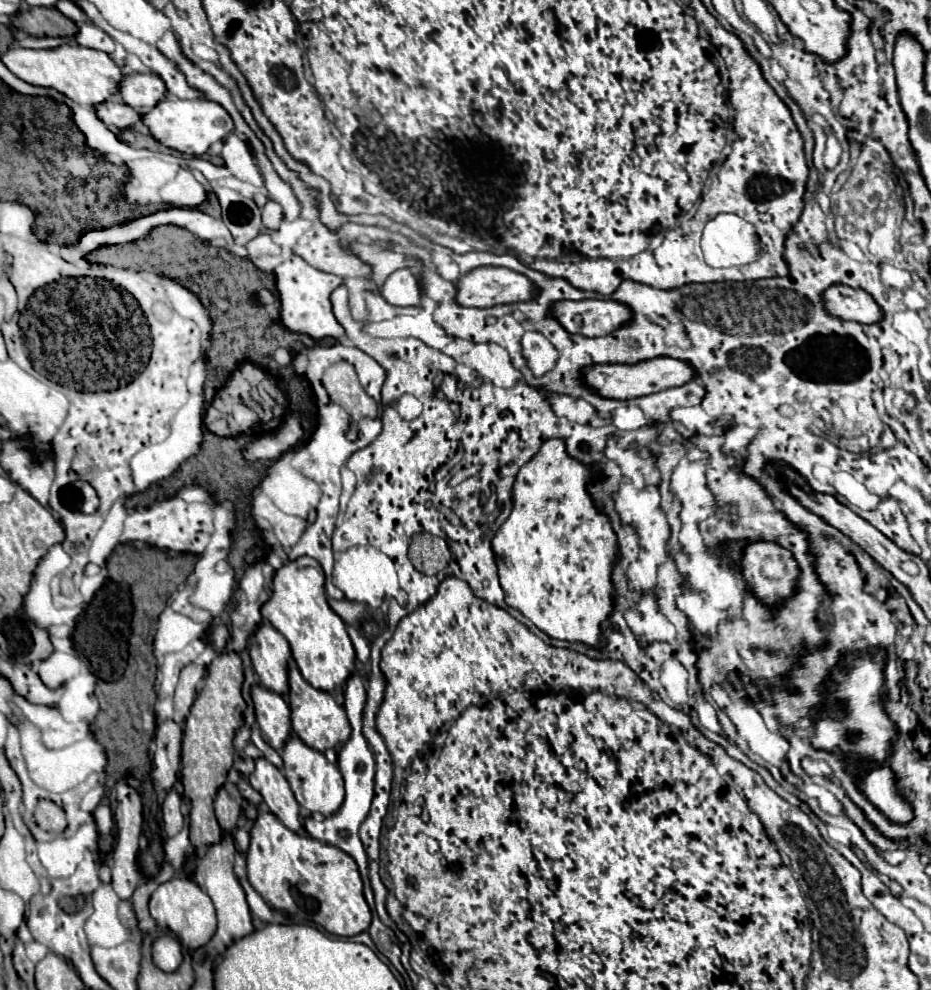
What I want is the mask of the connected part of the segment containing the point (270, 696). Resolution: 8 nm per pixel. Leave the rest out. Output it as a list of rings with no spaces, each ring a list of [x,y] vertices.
[[[261,684],[251,686],[251,698],[255,704],[255,718],[265,742],[271,744],[275,750],[281,750],[291,734],[289,704],[283,696],[273,690],[267,690]]]

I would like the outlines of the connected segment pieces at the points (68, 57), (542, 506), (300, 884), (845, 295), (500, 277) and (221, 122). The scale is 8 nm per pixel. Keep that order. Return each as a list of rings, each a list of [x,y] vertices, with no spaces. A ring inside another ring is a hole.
[[[63,44],[47,50],[9,46],[7,52],[1,54],[1,58],[3,64],[23,82],[41,88],[53,88],[77,104],[95,106],[99,102],[105,102],[109,96],[119,94],[121,68],[105,52],[99,50],[83,48],[79,44]]]
[[[547,440],[543,442],[541,450],[519,470],[515,486],[513,486],[513,510],[511,516],[503,522],[503,526],[499,528],[499,532],[493,538],[493,550],[497,554],[497,566],[499,566],[499,578],[501,578],[501,586],[505,590],[505,602],[513,608],[517,608],[519,612],[523,612],[539,630],[543,630],[549,638],[555,640],[567,640],[567,642],[583,642],[587,646],[599,648],[603,644],[601,640],[601,622],[609,616],[611,606],[613,606],[613,584],[611,584],[611,566],[615,562],[615,552],[617,552],[617,538],[613,534],[611,522],[607,520],[605,514],[601,514],[595,506],[591,496],[585,492],[585,482],[591,480],[593,470],[587,468],[585,464],[581,464],[579,460],[571,458],[565,450],[565,442],[563,440]]]
[[[261,810],[253,828],[249,830],[249,850],[247,850],[247,878],[251,886],[263,896],[265,902],[273,904],[275,910],[283,910],[291,916],[299,916],[303,922],[319,924],[335,936],[355,936],[369,928],[371,910],[363,898],[363,882],[355,860],[339,850],[337,846],[319,842],[309,836],[291,832],[287,826],[275,818],[275,814]]]
[[[837,284],[823,290],[821,298],[823,298],[825,312],[841,320],[873,324],[883,318],[881,308],[865,290],[855,290],[855,288]]]
[[[479,266],[461,276],[455,286],[457,304],[467,308],[489,308],[535,298],[533,284],[523,274],[517,274],[509,268]]]
[[[165,98],[151,112],[143,114],[141,122],[159,144],[173,148],[185,156],[203,156],[213,142],[223,140],[233,130],[231,116],[219,104],[203,98],[197,100]]]

